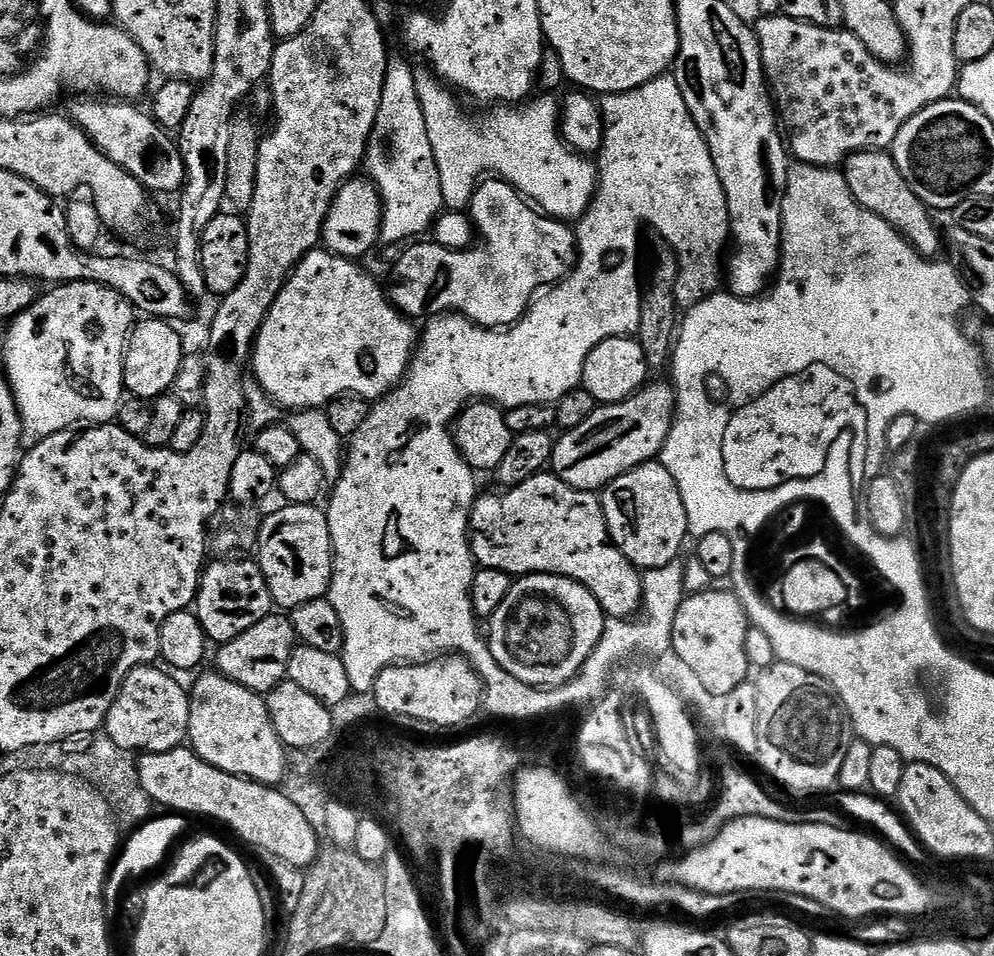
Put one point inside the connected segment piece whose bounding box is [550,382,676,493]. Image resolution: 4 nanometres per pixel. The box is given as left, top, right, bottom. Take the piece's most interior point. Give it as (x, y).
(617, 437)

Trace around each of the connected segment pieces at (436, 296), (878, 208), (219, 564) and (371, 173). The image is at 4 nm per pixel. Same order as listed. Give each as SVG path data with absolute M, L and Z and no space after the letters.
M481 179L472 194L470 212L473 217L480 216L474 220L474 224L478 229L479 239L481 236L484 244L477 243L475 246L461 248L458 252L451 252L449 248L443 248L435 242L409 243L402 258L390 268L392 285L387 285L386 295L392 301L392 307L409 318L459 314L481 328L503 330L522 319L541 289L555 285L568 275L577 257L575 231L565 221L553 220L552 217L541 214L505 180Z
M887 151L856 152L844 161L842 171L852 196L863 208L878 214L878 218L882 218L886 223L892 224L894 230L903 234L920 255L929 258L941 255L942 232L941 229L936 229L936 224L932 221L933 213L921 202L918 194L910 190L906 178L902 178L898 166Z
M216 560L203 569L200 588L196 591L194 611L205 636L217 645L246 634L250 626L273 615L272 595L266 586L259 563L252 560Z
M396 54L391 55L388 59L387 74L386 78L383 80L382 99L379 102L378 118L375 119L375 130L372 131L371 138L368 140L368 148L365 152L361 169L363 170L363 173L367 175L367 177L375 184L377 193L380 195L381 218L379 241L383 245L398 242L404 239L411 241L412 239L421 237L418 235L422 233L425 235L431 229L436 217L443 211L444 208L444 199L441 194L441 183L438 182L437 163L434 162L433 146L430 144L429 135L426 134L425 119L422 115L421 103L418 102L415 71L413 68L410 68L409 64L402 57L396 56Z

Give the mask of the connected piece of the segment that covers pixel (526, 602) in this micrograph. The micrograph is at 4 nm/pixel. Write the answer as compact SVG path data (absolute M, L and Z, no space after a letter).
M529 572L527 576L513 579L506 598L502 598L502 606L498 606L498 610L494 610L494 614L487 621L488 649L494 654L498 666L514 674L514 678L535 688L559 688L573 680L590 658L602 636L605 619L600 603L596 601L594 594L590 594L590 590L586 590L586 586L565 576Z

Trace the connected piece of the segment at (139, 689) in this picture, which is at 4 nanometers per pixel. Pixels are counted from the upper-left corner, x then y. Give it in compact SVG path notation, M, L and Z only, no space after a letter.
M145 666L135 668L122 682L118 698L114 698L110 714L104 719L103 731L125 752L169 752L187 741L190 696L175 675L167 674L172 675L163 667Z

